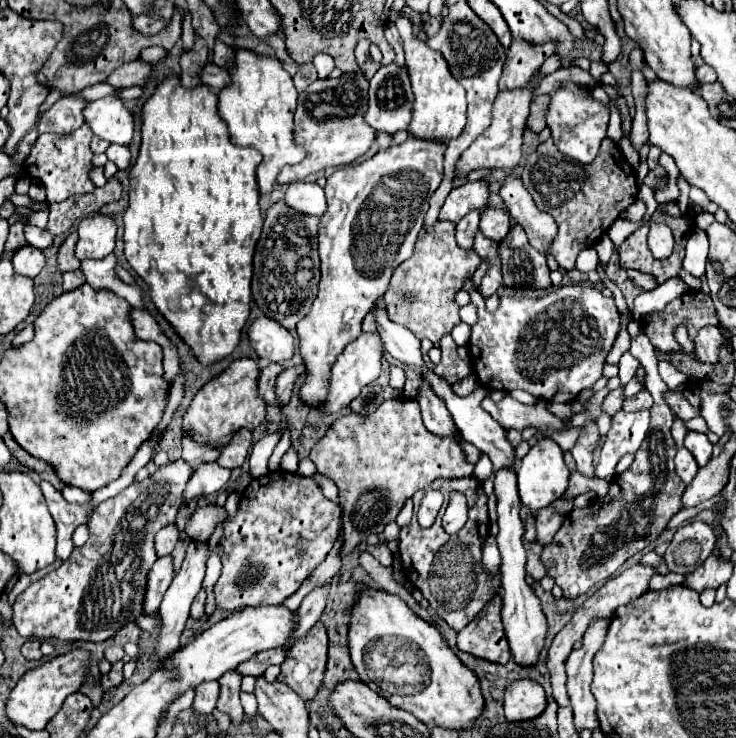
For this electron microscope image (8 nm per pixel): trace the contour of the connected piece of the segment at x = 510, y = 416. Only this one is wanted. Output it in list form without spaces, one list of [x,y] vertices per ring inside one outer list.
[[[486,396],[482,400],[482,408],[488,414],[492,414],[492,418],[498,420],[502,428],[516,428],[516,430],[536,428],[540,432],[554,432],[554,430],[560,432],[568,428],[568,420],[562,420],[556,414],[552,414],[544,402],[538,402],[536,406],[526,406],[510,396],[504,396],[498,404],[494,404]]]

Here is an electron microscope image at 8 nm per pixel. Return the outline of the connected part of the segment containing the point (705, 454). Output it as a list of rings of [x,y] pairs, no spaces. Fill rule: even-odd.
[[[688,430],[684,446],[694,454],[698,466],[704,466],[710,460],[710,456],[712,456],[712,442],[708,440],[708,436],[704,432]]]

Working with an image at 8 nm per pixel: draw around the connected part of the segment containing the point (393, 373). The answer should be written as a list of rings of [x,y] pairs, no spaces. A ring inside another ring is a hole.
[[[392,365],[390,367],[390,386],[394,389],[402,389],[406,376],[402,368]]]

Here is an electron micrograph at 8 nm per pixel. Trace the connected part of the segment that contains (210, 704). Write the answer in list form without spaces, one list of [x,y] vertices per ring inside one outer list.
[[[204,682],[204,684],[200,684],[196,688],[196,696],[194,696],[194,704],[192,704],[194,714],[198,714],[198,716],[212,714],[212,710],[216,708],[218,692],[220,692],[218,682]]]

